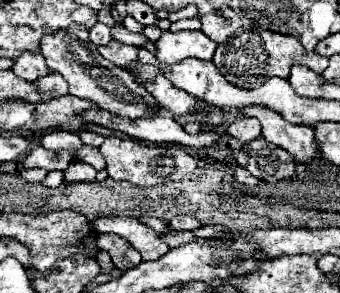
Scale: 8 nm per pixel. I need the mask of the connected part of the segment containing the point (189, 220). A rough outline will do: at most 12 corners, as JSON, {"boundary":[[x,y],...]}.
{"boundary":[[176,216],[172,230],[198,230],[202,224],[192,216]]}

